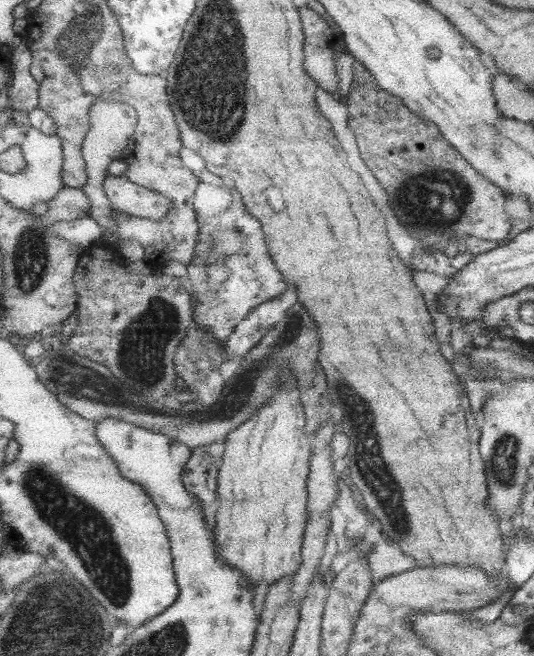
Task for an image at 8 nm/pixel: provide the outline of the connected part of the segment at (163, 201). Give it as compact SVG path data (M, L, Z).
M124 174L108 175L104 189L114 210L130 216L161 220L173 206L167 196L134 184Z

